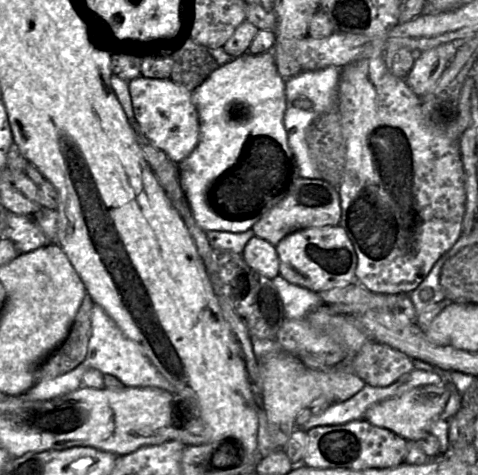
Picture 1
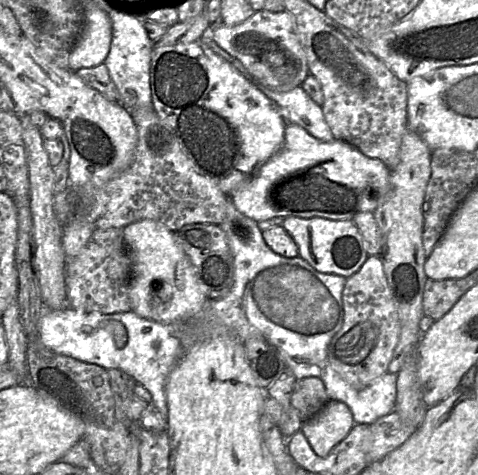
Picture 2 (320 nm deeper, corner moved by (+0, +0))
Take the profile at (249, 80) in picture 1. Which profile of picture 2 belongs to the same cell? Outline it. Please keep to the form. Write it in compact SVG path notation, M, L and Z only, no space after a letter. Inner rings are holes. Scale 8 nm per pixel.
M287 123L281 149L265 162L247 183L228 197L240 213L256 222L274 217L319 217L352 221L357 213L375 210L380 195L375 191L374 183L376 180L388 180L389 184L390 176L391 169L379 159L367 157L355 147L337 139L329 142L318 140L301 126Z

